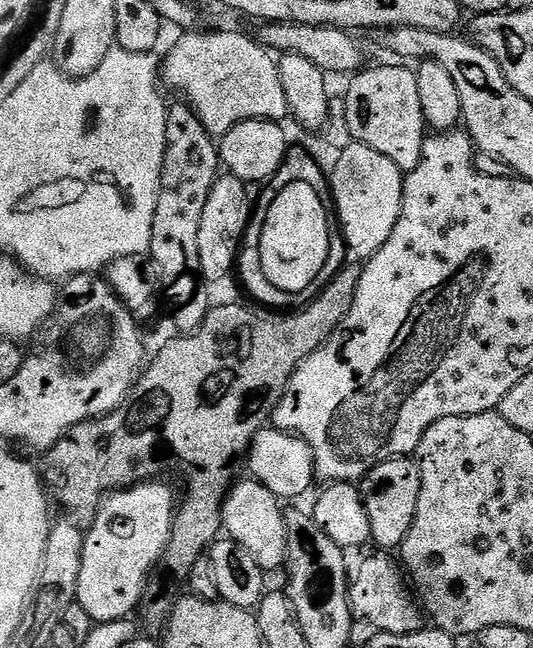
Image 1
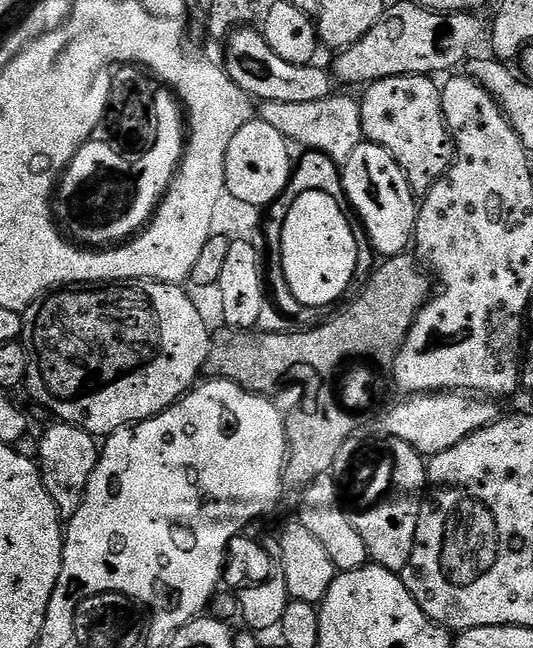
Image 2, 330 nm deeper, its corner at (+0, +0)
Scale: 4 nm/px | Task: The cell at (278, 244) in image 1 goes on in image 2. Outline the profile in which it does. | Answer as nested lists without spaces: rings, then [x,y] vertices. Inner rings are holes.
[[[307,192],[296,198],[294,206],[290,206],[290,214],[286,214],[286,222],[282,226],[282,270],[286,278],[286,286],[290,286],[290,294],[294,294],[297,305],[304,308],[328,308],[335,300],[345,299],[344,291],[353,287],[358,262],[358,246],[356,231],[346,222],[344,204],[331,192]]]

